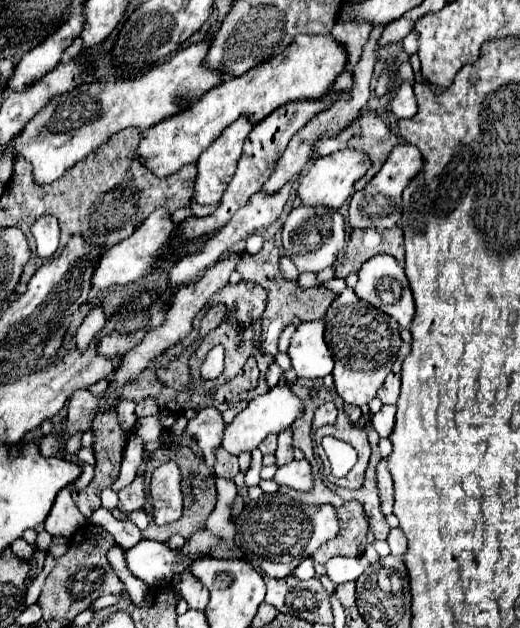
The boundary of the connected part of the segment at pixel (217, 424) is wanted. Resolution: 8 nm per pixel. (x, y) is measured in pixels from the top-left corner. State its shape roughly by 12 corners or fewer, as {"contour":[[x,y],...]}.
{"contour":[[203,408],[189,420],[187,446],[195,438],[211,470],[215,448],[221,444],[223,424],[217,410]]}

